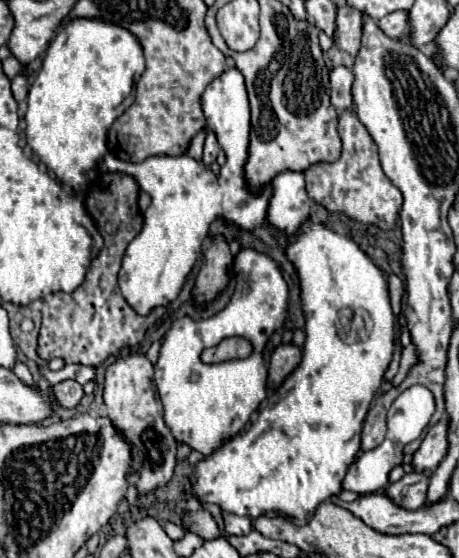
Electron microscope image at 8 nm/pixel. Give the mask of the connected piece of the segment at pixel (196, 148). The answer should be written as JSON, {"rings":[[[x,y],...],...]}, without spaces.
{"rings":[[[198,132],[194,138],[192,138],[192,142],[190,142],[190,148],[188,148],[188,156],[192,156],[194,160],[198,160],[198,162],[202,162],[203,148],[204,148],[204,132]]]}

